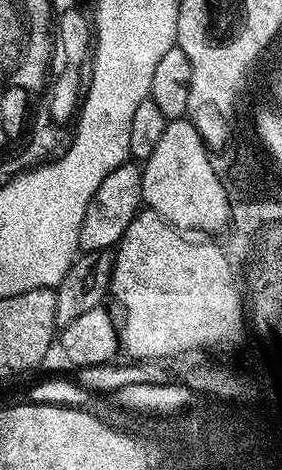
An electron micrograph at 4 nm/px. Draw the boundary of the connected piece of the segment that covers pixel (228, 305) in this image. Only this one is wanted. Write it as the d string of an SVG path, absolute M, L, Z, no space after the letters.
M150 210L140 211L138 216L133 218L133 222L129 222L129 226L125 230L123 239L119 241L114 249L115 265L113 266L113 274L111 275L110 295L115 296L117 303L123 307L123 320L121 316L121 348L126 355L135 352L135 356L152 356L165 354L167 352L179 352L179 348L189 344L227 344L227 340L237 338L237 329L239 328L239 296L235 296L235 284L231 284L231 272L227 269L227 260L223 260L220 252L215 252L213 246L207 245L203 238L195 238L190 240L190 235L184 234L180 229L174 226L165 218L161 218L157 213Z

